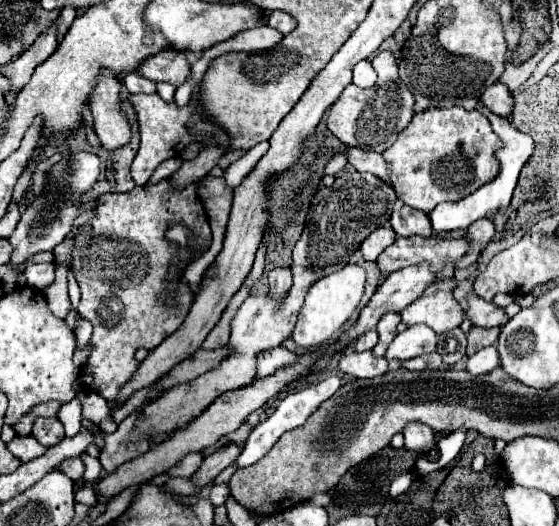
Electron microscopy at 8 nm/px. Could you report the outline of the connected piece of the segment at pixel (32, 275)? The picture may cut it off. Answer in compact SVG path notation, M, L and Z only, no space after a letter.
M28 264L24 268L24 276L26 276L26 286L36 288L36 290L44 290L54 282L54 264Z

